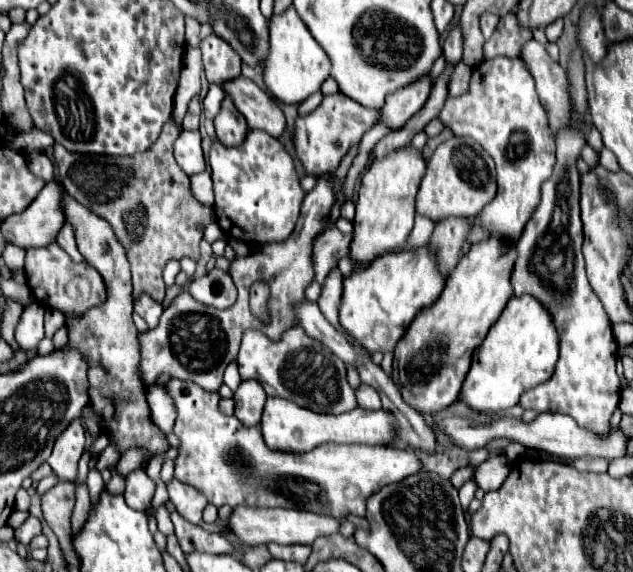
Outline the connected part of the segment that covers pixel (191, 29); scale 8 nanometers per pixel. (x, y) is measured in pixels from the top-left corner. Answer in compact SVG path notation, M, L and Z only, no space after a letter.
M186 18L186 46L188 48L198 46L198 34L200 34L200 24L194 18Z

